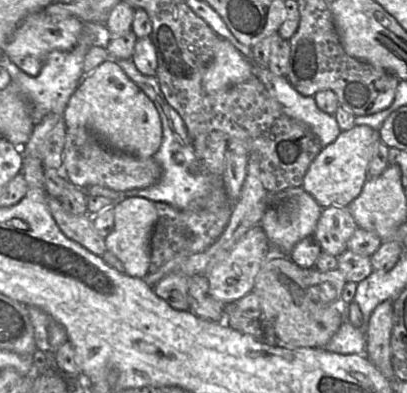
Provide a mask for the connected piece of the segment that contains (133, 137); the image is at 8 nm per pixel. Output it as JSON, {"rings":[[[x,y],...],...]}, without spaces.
{"rings":[[[109,58],[81,80],[69,99],[64,119],[67,129],[85,127],[106,146],[140,158],[152,157],[162,142],[162,125],[154,104]]]}

